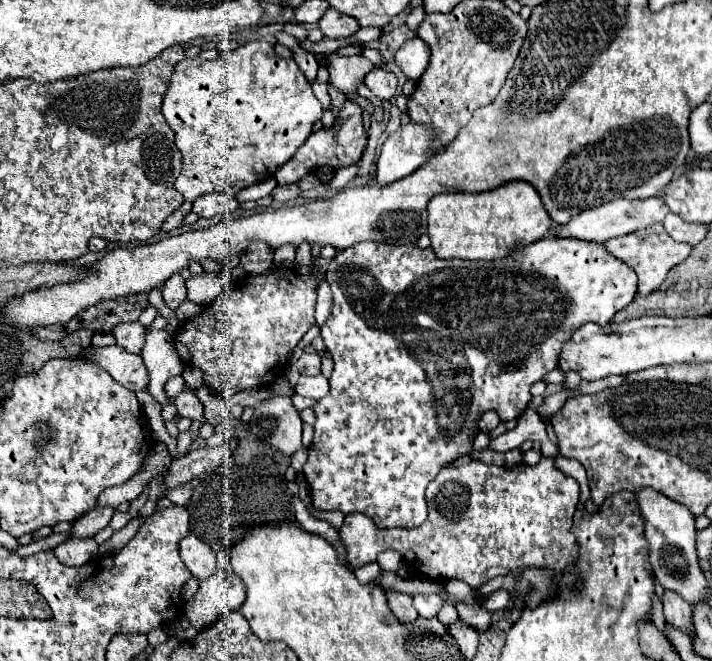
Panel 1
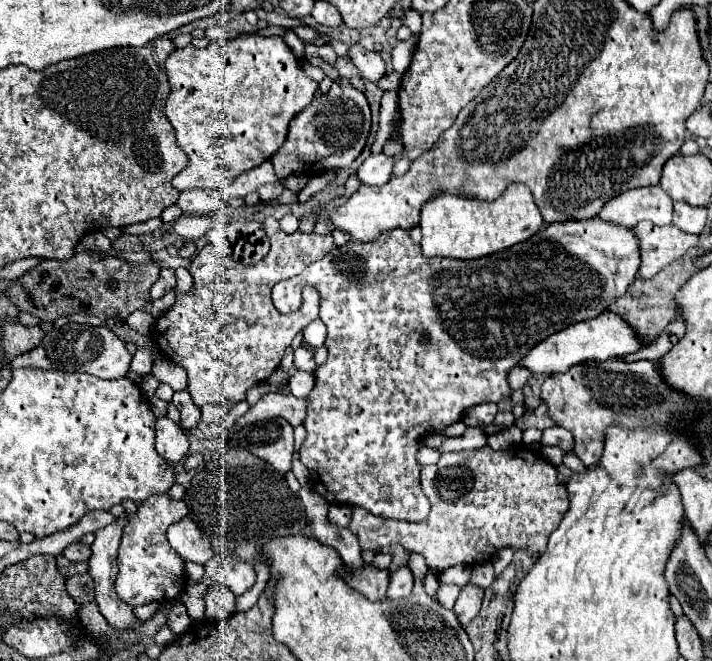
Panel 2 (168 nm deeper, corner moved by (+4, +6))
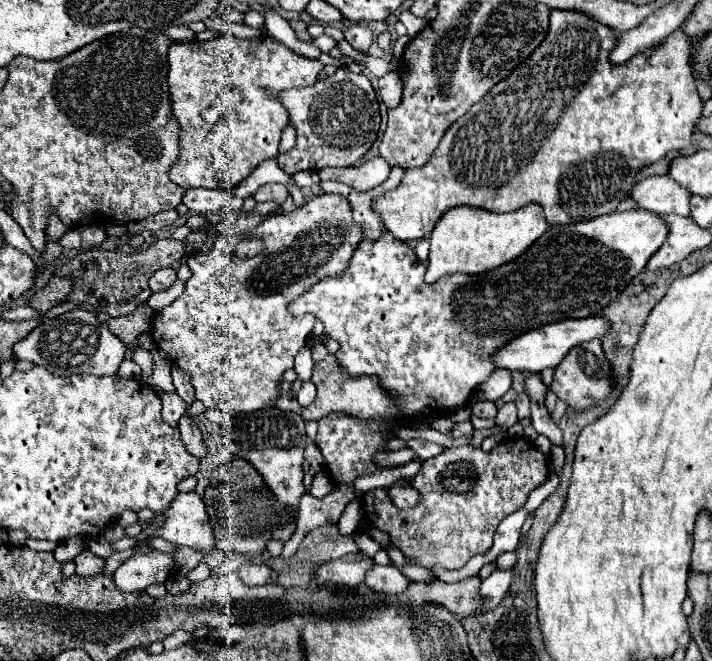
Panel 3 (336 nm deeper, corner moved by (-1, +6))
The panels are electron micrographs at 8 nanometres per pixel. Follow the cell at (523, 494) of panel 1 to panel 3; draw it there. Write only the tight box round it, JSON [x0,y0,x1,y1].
[362,438,548,570]

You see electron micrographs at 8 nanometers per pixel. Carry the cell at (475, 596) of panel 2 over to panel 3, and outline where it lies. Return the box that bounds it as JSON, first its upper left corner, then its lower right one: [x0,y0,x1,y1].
[482,568,512,610]

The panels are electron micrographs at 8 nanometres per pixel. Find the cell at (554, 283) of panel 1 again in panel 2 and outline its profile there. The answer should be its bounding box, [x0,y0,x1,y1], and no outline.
[273,218,639,522]

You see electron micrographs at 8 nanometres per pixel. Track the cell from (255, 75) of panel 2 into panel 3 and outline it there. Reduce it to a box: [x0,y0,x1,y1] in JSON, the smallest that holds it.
[168,34,324,192]

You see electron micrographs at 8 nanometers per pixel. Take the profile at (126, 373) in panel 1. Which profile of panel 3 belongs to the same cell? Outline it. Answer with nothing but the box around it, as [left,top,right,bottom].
[14,310,126,376]

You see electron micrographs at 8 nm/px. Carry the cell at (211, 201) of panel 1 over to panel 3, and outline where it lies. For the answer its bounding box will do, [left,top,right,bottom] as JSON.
[182,188,233,212]

